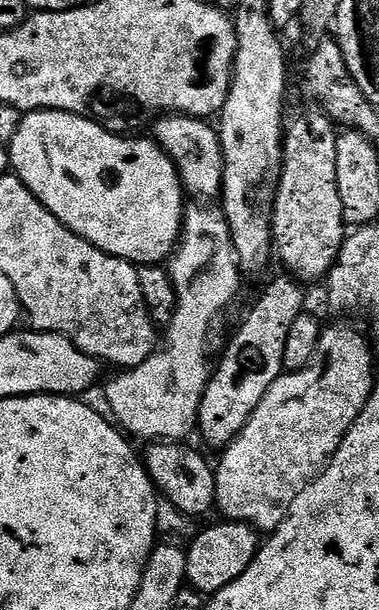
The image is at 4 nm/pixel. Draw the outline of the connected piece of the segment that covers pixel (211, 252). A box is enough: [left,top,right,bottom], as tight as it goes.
[104,205,242,441]

